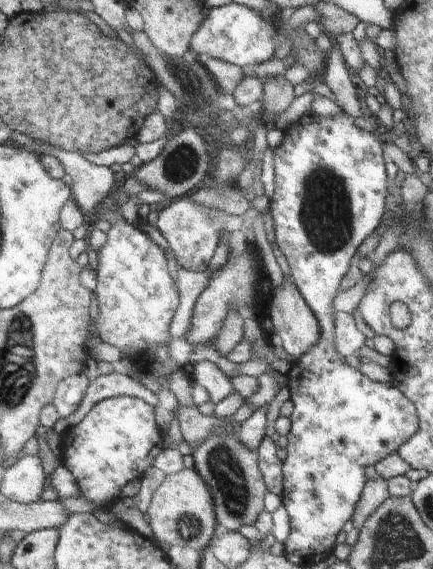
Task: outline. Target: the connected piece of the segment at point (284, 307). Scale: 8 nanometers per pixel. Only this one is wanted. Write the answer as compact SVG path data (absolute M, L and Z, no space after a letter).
M286 280L284 286L277 288L269 316L275 326L275 332L282 337L282 347L285 352L296 360L302 359L306 353L310 353L310 349L316 347L322 339L324 331L322 331L320 319L314 314L314 309L310 307L301 290L292 281Z

